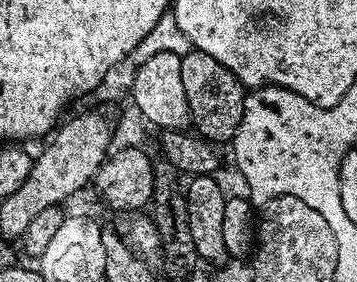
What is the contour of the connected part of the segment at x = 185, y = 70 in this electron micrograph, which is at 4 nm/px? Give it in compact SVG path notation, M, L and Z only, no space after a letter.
M190 50L180 61L180 82L184 85L184 97L188 97L190 122L201 138L215 144L229 144L238 132L240 121L246 112L247 92L242 82L235 77L216 57L208 57L203 51Z

